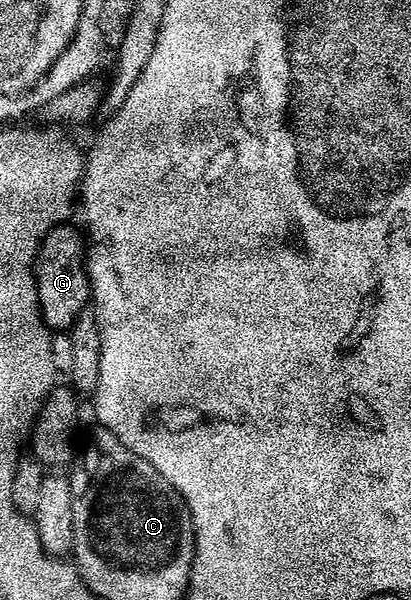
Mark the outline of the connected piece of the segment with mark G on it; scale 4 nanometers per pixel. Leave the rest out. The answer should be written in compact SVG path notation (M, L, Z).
M56 224L52 230L47 231L43 243L39 245L39 253L34 255L33 265L35 267L35 287L39 297L39 312L43 323L51 332L70 331L71 325L81 316L81 312L88 309L90 300L93 298L93 282L89 277L89 270L83 267L83 246L85 250L85 238L68 224Z

